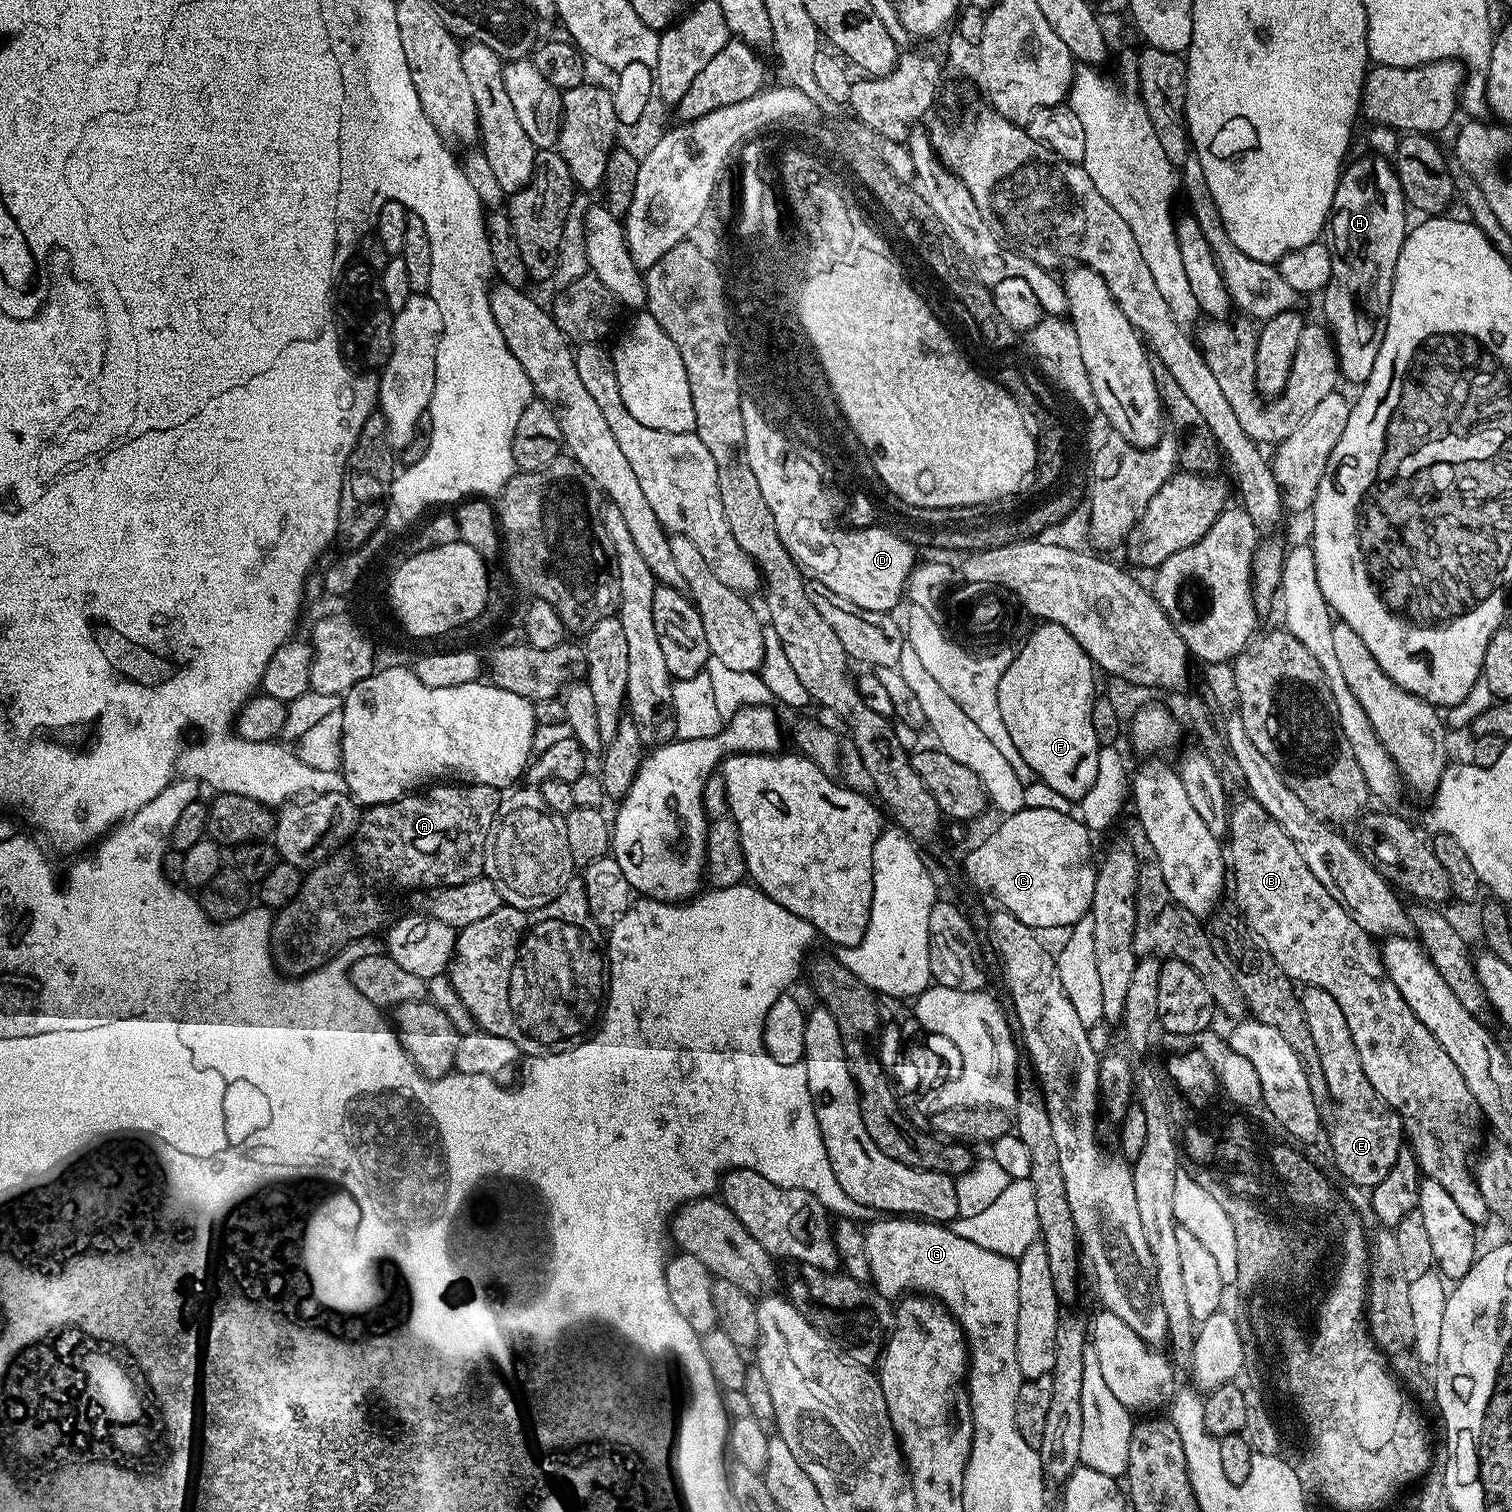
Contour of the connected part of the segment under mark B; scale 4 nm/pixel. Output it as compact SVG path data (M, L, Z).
M1243 799L1237 804L1235 801L1230 808L1230 876L1236 879L1234 900L1240 906L1241 916L1293 982L1326 990L1326 994L1331 994L1334 1002L1342 1006L1362 1070L1370 1086L1374 1086L1377 1094L1400 1115L1404 1135L1418 1158L1421 1173L1427 1179L1438 1182L1438 1186L1446 1186L1458 1210L1470 1218L1473 1226L1480 1226L1484 1219L1489 1219L1490 1213L1486 1198L1482 1198L1482 1190L1478 1190L1476 1185L1470 1160L1468 1164L1468 1155L1480 1140L1482 1113L1474 1094L1470 1094L1462 1078L1462 1070L1458 1070L1450 1054L1442 1050L1442 1042L1438 1042L1438 1038L1434 1038L1434 1034L1430 1034L1430 1030L1426 1030L1426 1026L1415 1017L1399 993L1398 986L1388 977L1377 941L1362 930L1340 901L1334 899L1330 890L1314 878L1313 871L1306 866L1306 862L1302 862L1302 854L1298 854L1298 846L1290 842L1286 830L1282 830L1282 826L1278 826L1278 822L1274 822L1274 818L1270 818L1270 814L1266 814L1256 800Z

